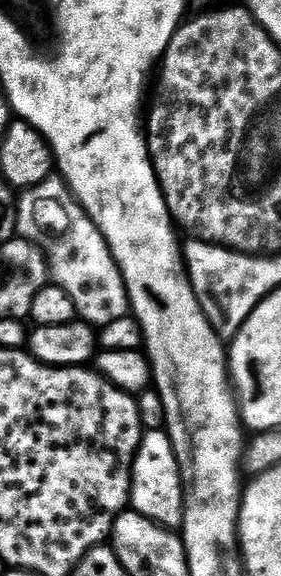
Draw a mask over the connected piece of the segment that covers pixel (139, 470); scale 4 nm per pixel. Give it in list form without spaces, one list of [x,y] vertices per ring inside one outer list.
[[[149,429],[140,441],[136,459],[132,465],[131,509],[157,522],[165,528],[180,528],[184,524],[184,499],[186,478],[181,473],[172,437],[163,429]]]

